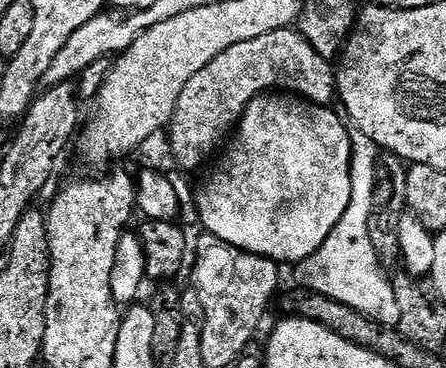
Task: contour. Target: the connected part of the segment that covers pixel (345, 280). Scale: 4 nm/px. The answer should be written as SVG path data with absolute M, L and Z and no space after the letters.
M351 132L351 201L345 214L341 214L341 222L333 226L329 238L325 238L322 246L297 268L303 275L304 289L345 302L345 306L353 306L366 316L373 317L380 315L375 300L391 302L395 299L391 280L383 273L386 271L373 250L373 242L369 242L369 214L373 210L375 167L380 155L381 149L365 138L365 134Z

